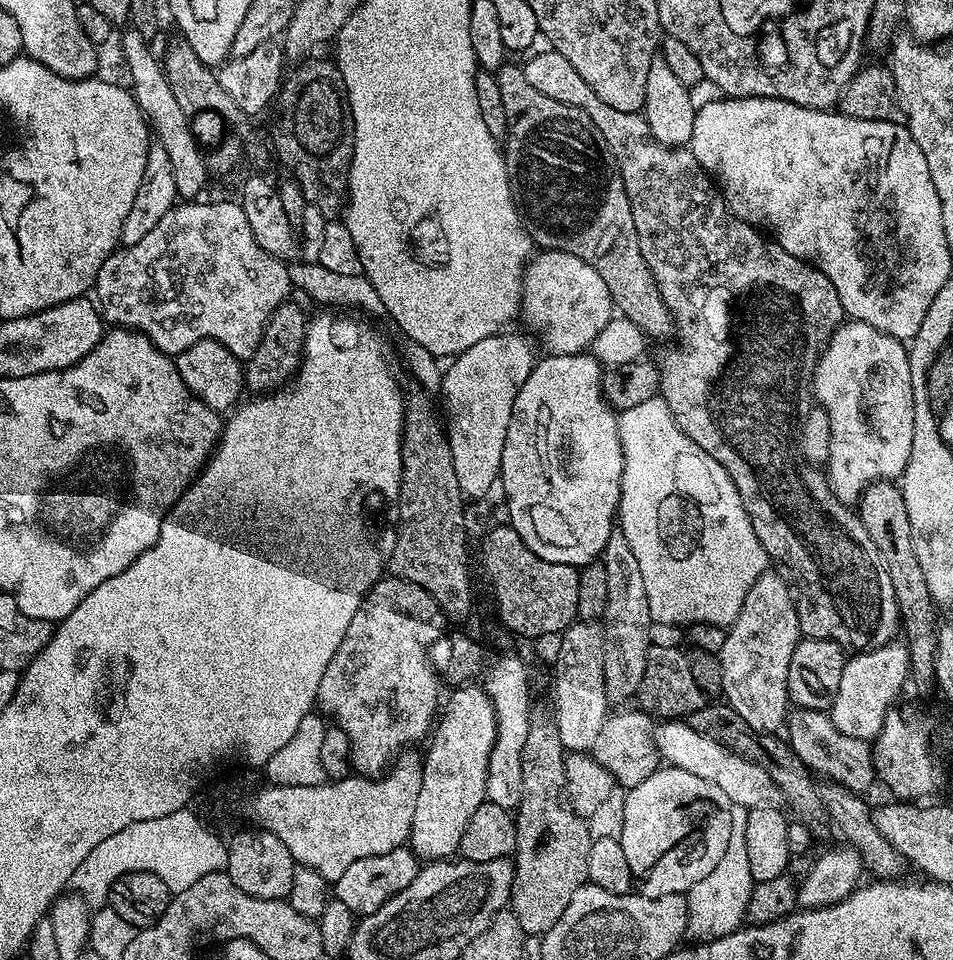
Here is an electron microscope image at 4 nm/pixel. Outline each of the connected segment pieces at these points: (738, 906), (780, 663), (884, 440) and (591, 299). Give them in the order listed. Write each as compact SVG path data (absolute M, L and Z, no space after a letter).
M747 808L732 809L732 821L730 822L730 842L726 842L726 851L722 853L722 858L702 882L694 882L694 886L688 889L686 899L688 902L688 931L689 937L693 936L693 941L707 942L717 940L726 934L736 931L745 921L748 912L748 902L752 893L754 883L750 874L750 856L746 854L746 818L748 817Z
M765 570L754 582L754 586L750 586L750 594L746 594L738 618L727 629L724 645L718 655L724 683L723 699L746 720L753 732L776 734L786 724L786 713L790 708L788 671L794 650L801 643L802 633L796 617L793 589L785 577L784 581L778 573L772 571Z
M849 319L839 325L820 349L812 368L815 403L829 416L829 456L826 479L841 504L852 506L877 482L892 482L903 473L914 438L914 394L910 382L908 349L893 336L861 320Z
M552 248L536 253L524 266L522 316L540 327L549 353L561 356L583 353L612 321L614 305L610 290L606 290L606 282L582 258Z

